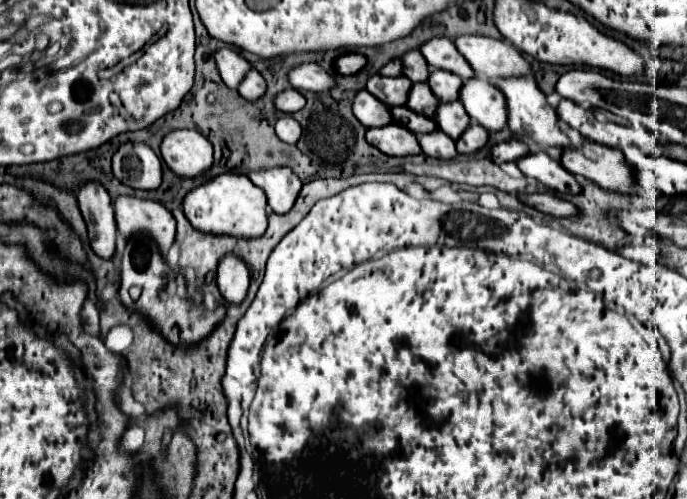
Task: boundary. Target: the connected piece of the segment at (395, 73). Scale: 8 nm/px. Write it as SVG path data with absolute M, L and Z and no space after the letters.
M401 59L389 61L379 73L385 75L385 77L401 77L401 75L403 75L403 61L401 61Z

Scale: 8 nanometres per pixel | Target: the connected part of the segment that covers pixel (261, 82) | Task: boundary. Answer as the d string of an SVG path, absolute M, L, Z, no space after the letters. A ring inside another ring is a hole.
M251 69L251 73L247 73L247 77L243 79L243 83L239 85L237 91L247 101L259 101L265 95L267 85L265 85L265 79L255 69Z

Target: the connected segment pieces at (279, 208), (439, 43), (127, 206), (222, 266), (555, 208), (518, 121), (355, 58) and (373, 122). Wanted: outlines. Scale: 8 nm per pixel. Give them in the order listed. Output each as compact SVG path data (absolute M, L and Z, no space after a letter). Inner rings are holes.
M265 169L259 173L249 173L247 177L267 193L269 207L275 213L287 213L303 187L291 169Z
M439 37L435 41L427 41L421 53L427 59L427 63L435 69L457 73L463 81L475 77L475 71L471 69L471 65L467 65L467 59L461 57L461 53L455 49L455 43L451 39Z
M117 197L115 219L125 241L135 233L147 233L157 243L159 253L167 257L175 241L175 219L161 203L137 197Z
M225 257L219 263L217 283L219 283L219 291L221 291L223 299L239 305L243 301L243 297L247 295L249 269L241 261L237 261L237 257Z
M535 193L535 195L517 195L523 203L539 209L541 213L547 213L547 215L553 215L553 217L575 217L579 215L579 209L567 201L567 199L561 199L561 197L549 197L545 193Z
M515 77L515 79L499 79L497 87L505 93L507 97L507 109L509 109L509 129L519 135L519 137L529 137L535 143L543 147L559 147L567 149L571 145L569 137L557 127L557 111L555 107L547 105L545 95L537 87L533 77Z
M347 53L347 55L341 55L337 61L335 61L335 69L339 75L353 75L357 73L359 69L363 69L367 63L367 59L359 53Z
M359 91L353 101L353 113L365 127L385 127L391 123L391 109L369 91Z

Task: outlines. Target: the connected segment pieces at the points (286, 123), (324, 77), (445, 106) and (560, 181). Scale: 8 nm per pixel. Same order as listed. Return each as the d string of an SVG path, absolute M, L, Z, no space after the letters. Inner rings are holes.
M281 117L275 125L275 131L277 131L277 137L285 143L297 143L299 137L301 137L301 125L293 119L293 117Z
M305 63L305 65L299 65L299 67L291 69L289 81L291 81L291 85L295 89L299 89L299 91L313 91L313 93L329 91L329 89L333 89L337 85L335 77L329 75L317 63Z
M459 101L453 103L441 103L435 115L435 123L439 125L439 129L443 133L447 133L451 139L459 139L459 135L463 135L463 131L469 127L471 117L467 117L467 111L463 109L463 105Z
M531 153L523 159L519 159L517 165L527 177L537 179L545 187L551 187L565 195L581 193L581 185L577 183L575 175L569 173L567 169L563 169L563 165L555 159L551 159L547 153Z

